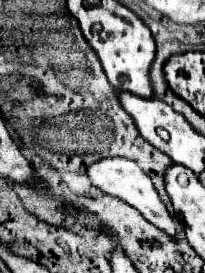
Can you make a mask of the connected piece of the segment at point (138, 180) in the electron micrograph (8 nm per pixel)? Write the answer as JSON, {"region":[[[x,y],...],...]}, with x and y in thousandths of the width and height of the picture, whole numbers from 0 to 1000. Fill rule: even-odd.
{"region":[[[532,575],[532,582],[493,582],[454,604],[434,604],[424,641],[444,656],[444,670],[463,685],[483,685],[493,700],[561,714],[580,729],[600,729],[610,744],[629,744],[639,758],[659,758],[727,817],[746,817],[766,839],[785,839],[795,853],[815,853],[844,883],[863,883],[863,853],[854,853],[854,817],[844,795],[824,788],[815,758],[795,751],[795,736],[776,729],[776,707],[737,663],[737,648],[639,582],[600,582],[600,575]]]}

